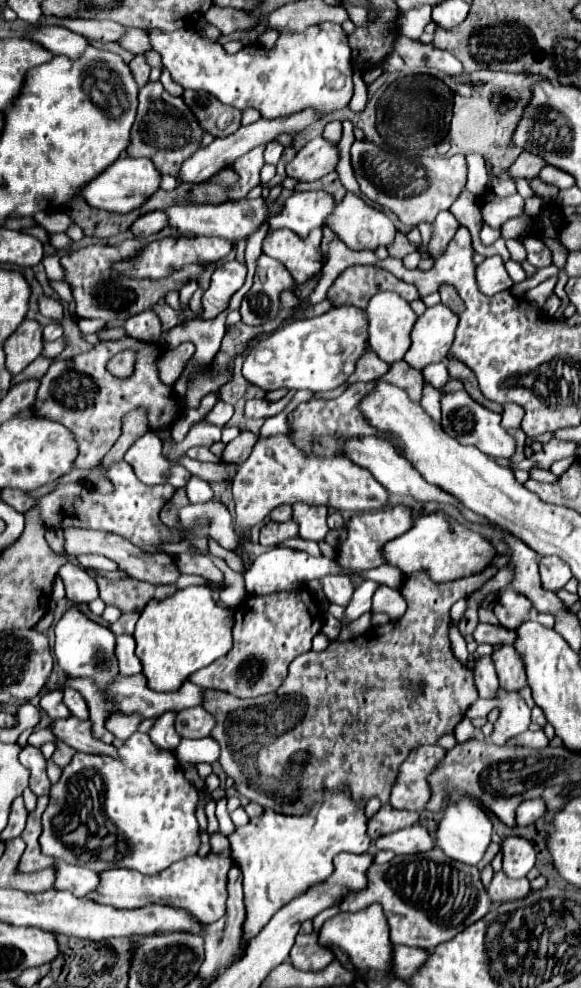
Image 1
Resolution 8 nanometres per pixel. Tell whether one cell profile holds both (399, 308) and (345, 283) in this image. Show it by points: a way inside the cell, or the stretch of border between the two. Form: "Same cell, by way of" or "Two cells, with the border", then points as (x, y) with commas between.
Two cells, with the border (366, 309), (370, 298), (381, 291), (397, 292), (406, 302), (410, 303)

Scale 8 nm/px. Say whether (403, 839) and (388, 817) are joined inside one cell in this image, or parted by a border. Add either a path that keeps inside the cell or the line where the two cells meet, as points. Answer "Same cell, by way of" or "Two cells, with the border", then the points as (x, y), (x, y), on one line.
Two cells, with the border (373, 841), (386, 836), (386, 834), (393, 834), (398, 830), (409, 828), (420, 822)

